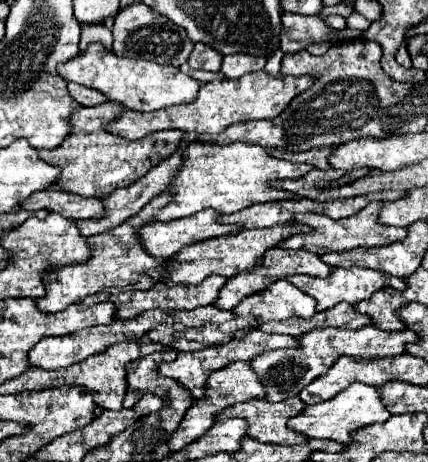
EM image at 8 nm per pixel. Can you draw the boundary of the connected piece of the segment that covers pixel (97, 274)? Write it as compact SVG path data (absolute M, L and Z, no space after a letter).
M160 194L156 196L152 202L148 202L134 218L136 218L136 226L132 226L132 220L130 222L124 222L108 232L102 232L102 234L96 234L96 236L90 236L88 238L88 246L92 250L88 262L82 262L82 264L72 264L72 266L54 266L48 268L48 272L42 276L44 280L44 286L46 286L46 296L42 298L36 298L36 308L40 312L60 312L64 310L68 304L74 304L74 302L80 302L80 298L84 296L90 296L90 294L96 294L96 292L102 292L104 288L132 288L132 290L148 290L150 286L154 286L156 282L152 282L152 278L146 276L146 270L152 270L156 266L162 266L164 260L158 260L158 258L152 258L138 242L136 238L136 230L140 230L144 224L152 222L154 220L154 214L156 210L160 210L166 202L168 202L170 194Z

